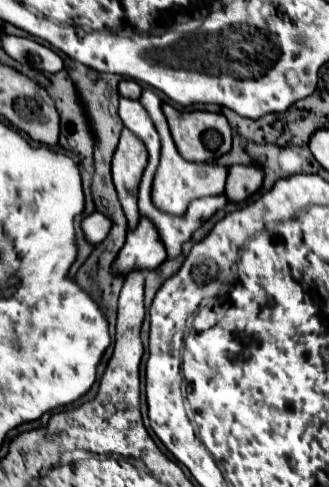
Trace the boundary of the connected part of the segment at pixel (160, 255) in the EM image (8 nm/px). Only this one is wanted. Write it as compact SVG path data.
M140 218L138 226L128 232L126 244L120 250L120 260L114 262L114 268L120 268L124 276L136 268L154 270L168 258L164 242L152 220Z

